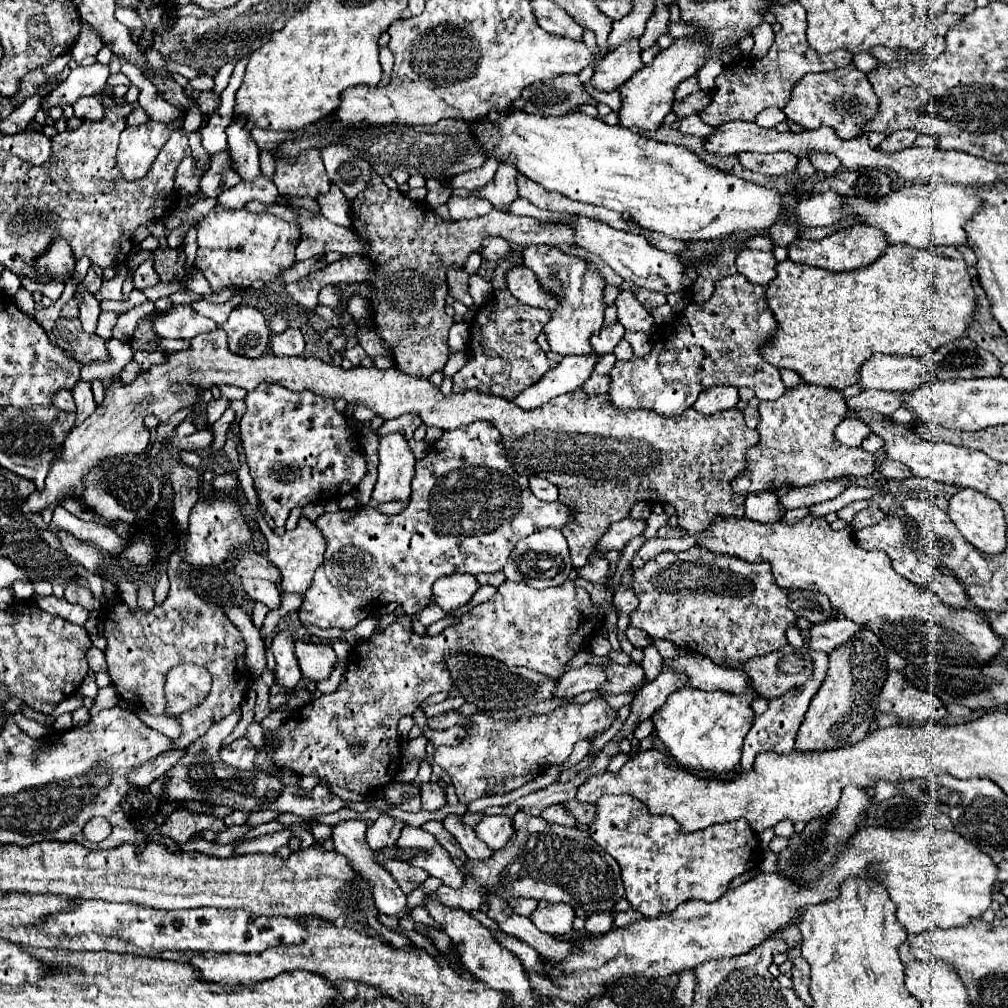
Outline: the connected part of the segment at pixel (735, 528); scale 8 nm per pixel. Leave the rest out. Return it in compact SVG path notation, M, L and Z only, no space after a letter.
M735 517L715 519L715 523L699 537L697 545L705 547L713 553L735 555L749 563L767 561L773 567L773 577L779 587L823 593L825 597L829 597L831 607L837 611L837 615L843 615L843 617L851 619L853 623L871 629L879 637L879 641L883 641L887 651L895 651L909 663L935 661L939 665L983 667L989 661L993 661L1005 645L1005 639L999 637L991 629L991 625L983 619L983 615L979 615L973 609L955 609L955 607L945 605L929 589L913 585L909 579L899 575L891 567L891 561L883 551L865 551L865 549L857 547L851 537L849 527L841 529L841 531L833 531L825 523L825 519L803 517L797 525L791 525L791 527L781 521L757 523L751 519L735 519Z

